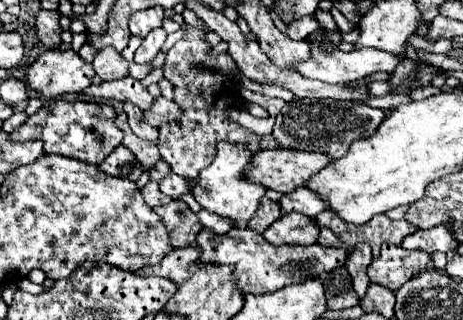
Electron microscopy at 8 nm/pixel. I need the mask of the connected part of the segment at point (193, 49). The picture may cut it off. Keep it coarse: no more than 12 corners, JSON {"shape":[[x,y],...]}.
{"shape":[[183,24],[163,76],[181,116],[159,128],[171,170],[197,178],[217,142],[257,154],[261,136],[227,116],[237,104],[229,54]]}

